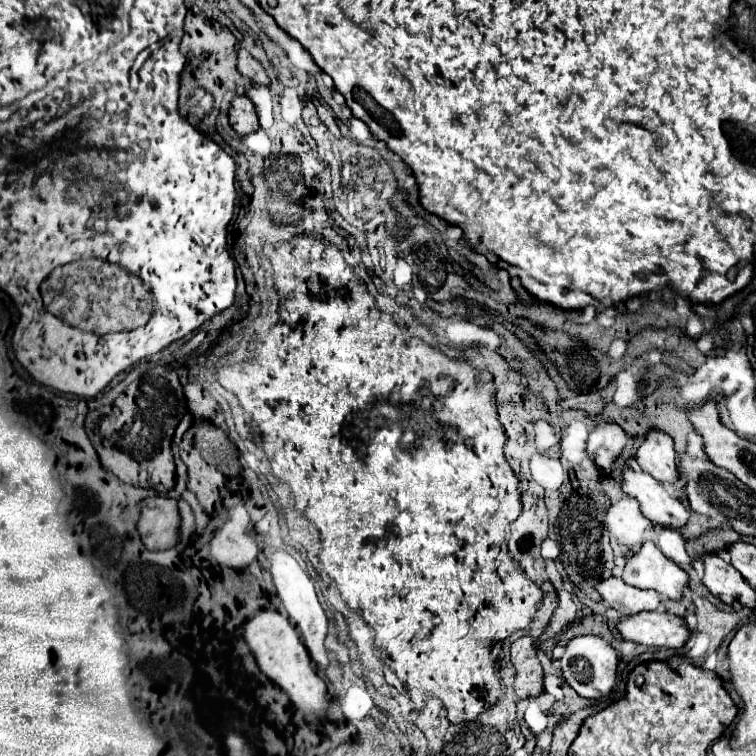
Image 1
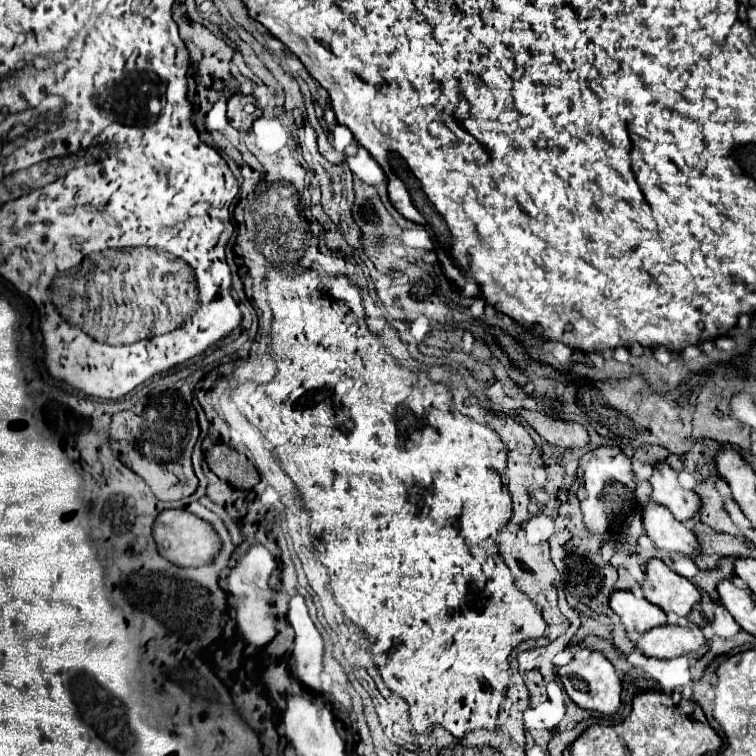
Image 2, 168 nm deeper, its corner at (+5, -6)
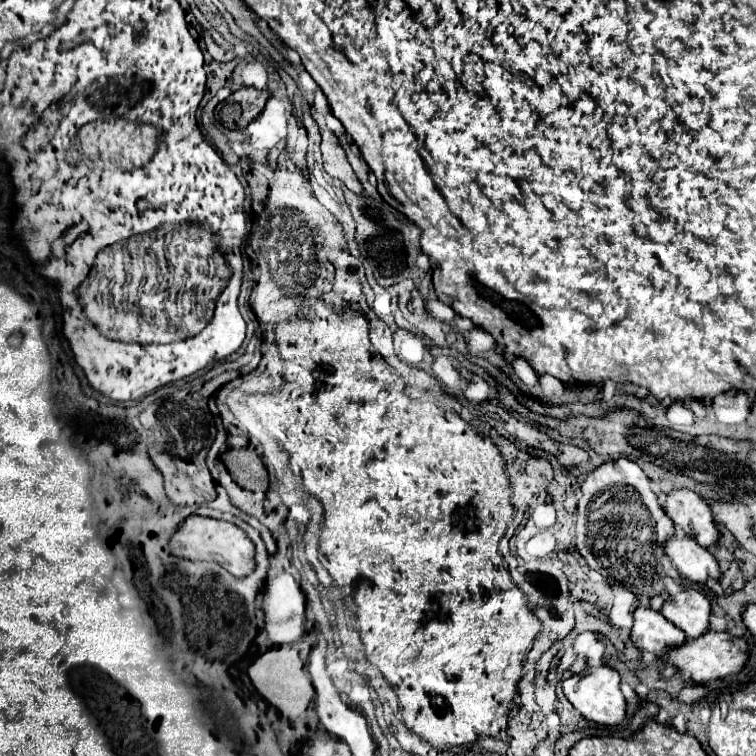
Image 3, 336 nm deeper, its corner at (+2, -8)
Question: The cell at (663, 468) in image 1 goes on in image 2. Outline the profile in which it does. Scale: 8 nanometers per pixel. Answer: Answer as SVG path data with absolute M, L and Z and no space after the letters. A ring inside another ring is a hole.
M657 460L653 464L653 474L649 478L649 484L653 488L651 498L655 502L663 504L665 508L669 508L669 512L677 520L681 520L681 522L689 520L689 518L693 518L699 512L701 498L695 492L685 490L685 488L679 486L677 474L667 462Z

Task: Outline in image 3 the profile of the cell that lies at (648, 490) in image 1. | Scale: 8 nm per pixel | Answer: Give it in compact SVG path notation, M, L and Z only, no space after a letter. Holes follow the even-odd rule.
M678 532L674 538L670 538L666 542L664 550L688 582L694 582L698 586L706 586L706 582L710 578L716 582L722 578L716 558L706 548L698 546L684 532Z

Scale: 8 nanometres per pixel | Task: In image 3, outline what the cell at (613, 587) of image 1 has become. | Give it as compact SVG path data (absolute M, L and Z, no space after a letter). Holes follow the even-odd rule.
M638 608L634 612L632 642L640 650L666 658L668 648L682 646L686 642L686 634L670 624L660 612L652 608Z

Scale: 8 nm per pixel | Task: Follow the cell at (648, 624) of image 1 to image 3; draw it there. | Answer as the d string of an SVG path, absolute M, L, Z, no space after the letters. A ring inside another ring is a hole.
M706 632L704 636L690 640L682 648L670 648L666 660L670 664L674 664L682 674L690 676L694 682L706 684L706 682L714 682L718 678L738 674L746 666L748 656L750 656L748 654L748 642L744 638L738 638L738 636L732 636L732 634Z

